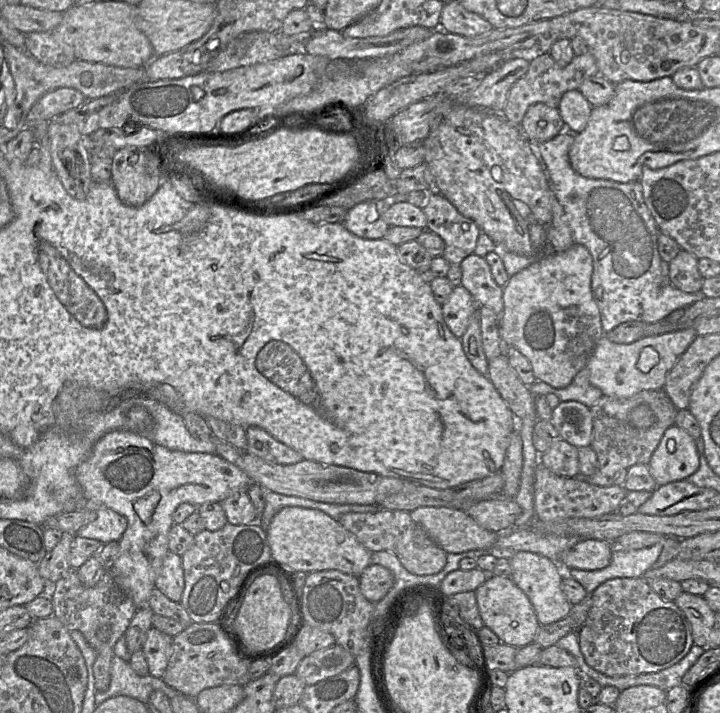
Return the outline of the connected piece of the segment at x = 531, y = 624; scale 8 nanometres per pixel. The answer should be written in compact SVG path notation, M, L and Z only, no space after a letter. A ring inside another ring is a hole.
M489 575L475 594L485 626L498 636L501 643L522 648L535 641L540 623L530 600L511 578Z

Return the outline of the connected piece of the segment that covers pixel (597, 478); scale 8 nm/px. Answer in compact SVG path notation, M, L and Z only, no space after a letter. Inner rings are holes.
M663 388L643 390L630 398L623 399L602 395L590 409L593 418L593 435L590 446L597 455L599 468L589 477L579 475L569 478L584 479L598 486L623 486L631 466L648 465L666 430L675 425L678 412ZM640 404L648 404L657 417L656 422L647 429L636 428L629 421L631 410Z

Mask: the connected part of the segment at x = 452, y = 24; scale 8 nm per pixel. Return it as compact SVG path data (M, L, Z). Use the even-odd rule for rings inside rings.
M459 1L444 3L439 26L446 32L466 37L478 36L493 29L486 19L467 11Z

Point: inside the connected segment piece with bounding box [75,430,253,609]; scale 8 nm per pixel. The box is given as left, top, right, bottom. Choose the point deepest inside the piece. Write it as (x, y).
(123, 468)

